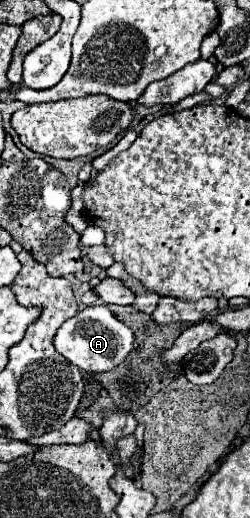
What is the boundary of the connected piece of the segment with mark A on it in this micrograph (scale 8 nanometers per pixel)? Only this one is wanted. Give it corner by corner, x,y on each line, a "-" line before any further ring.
90,306
80,310
76,316
66,320
54,336
56,352
86,372
108,372
110,368
118,366
132,350
132,342
134,332
106,306

